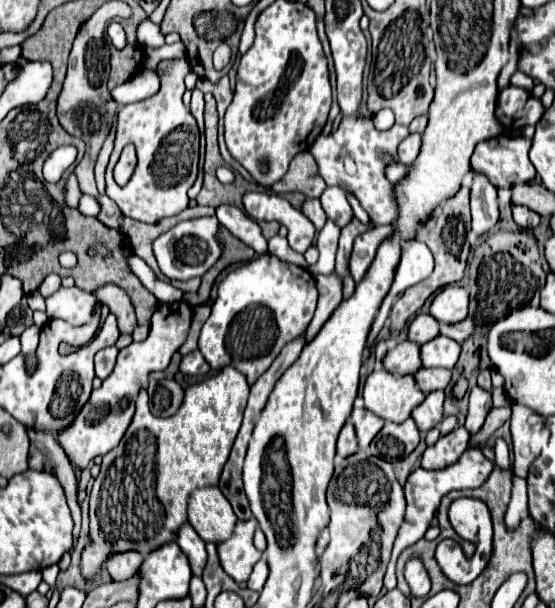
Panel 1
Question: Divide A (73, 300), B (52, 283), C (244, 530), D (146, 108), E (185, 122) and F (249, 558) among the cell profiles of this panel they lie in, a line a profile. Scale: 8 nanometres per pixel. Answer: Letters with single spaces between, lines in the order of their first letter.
A
B
C F
D E

